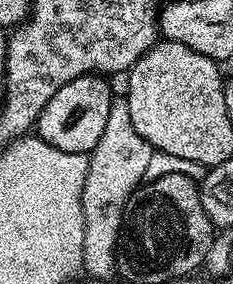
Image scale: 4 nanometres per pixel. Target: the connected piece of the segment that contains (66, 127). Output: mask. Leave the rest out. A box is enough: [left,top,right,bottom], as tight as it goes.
[35,75,115,155]

